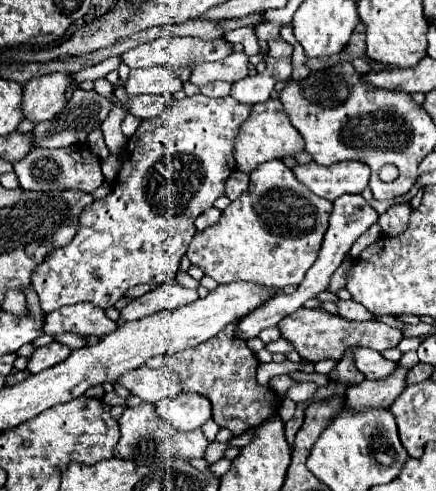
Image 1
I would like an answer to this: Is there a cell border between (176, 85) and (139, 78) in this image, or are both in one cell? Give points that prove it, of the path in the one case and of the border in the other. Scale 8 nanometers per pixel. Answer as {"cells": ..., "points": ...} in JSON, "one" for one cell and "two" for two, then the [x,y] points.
{"cells":"one","points":[[168,80]]}

